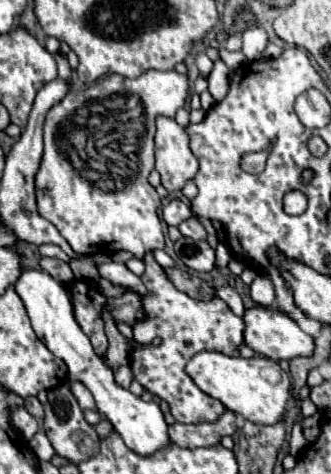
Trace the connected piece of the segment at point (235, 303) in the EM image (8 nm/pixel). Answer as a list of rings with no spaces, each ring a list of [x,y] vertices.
[[[219,287],[217,289],[217,295],[231,307],[231,311],[233,313],[237,313],[241,319],[243,319],[243,313],[245,313],[245,307],[243,307],[243,303],[241,303],[241,297],[239,297],[239,293],[233,289],[233,287]]]

